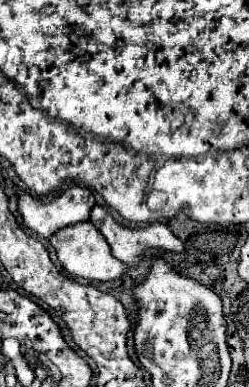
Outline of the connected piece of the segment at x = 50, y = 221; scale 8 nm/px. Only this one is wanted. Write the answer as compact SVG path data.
M74 185L62 191L52 201L34 199L16 187L18 211L26 227L36 231L40 237L48 239L52 233L66 225L74 225L90 219L90 209L94 205L94 195L90 189Z

